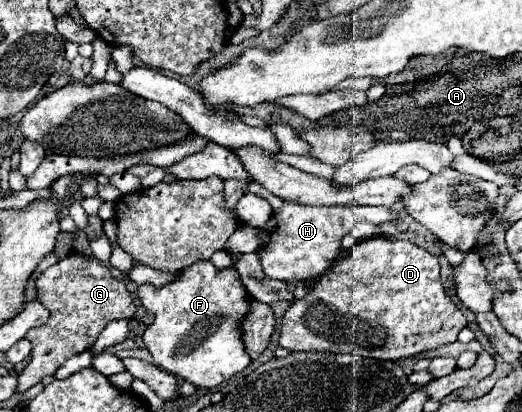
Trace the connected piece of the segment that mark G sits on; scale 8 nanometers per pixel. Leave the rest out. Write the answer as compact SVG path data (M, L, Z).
M70 253L66 259L60 259L58 263L54 263L52 267L48 267L38 277L36 287L38 287L38 299L44 301L44 305L48 305L48 309L50 309L50 319L46 321L46 325L34 327L34 329L30 329L26 333L26 339L30 339L30 343L32 343L32 361L20 373L16 393L26 393L30 387L34 387L36 383L40 383L42 377L54 375L58 371L58 367L68 357L78 355L78 353L90 349L94 345L94 341L98 339L100 331L106 327L106 323L118 321L118 319L126 319L126 317L134 317L134 313L136 313L136 305L134 305L132 295L126 289L124 281L112 277L112 273L108 271L108 267L104 263L100 263L98 259L92 259L92 257Z

